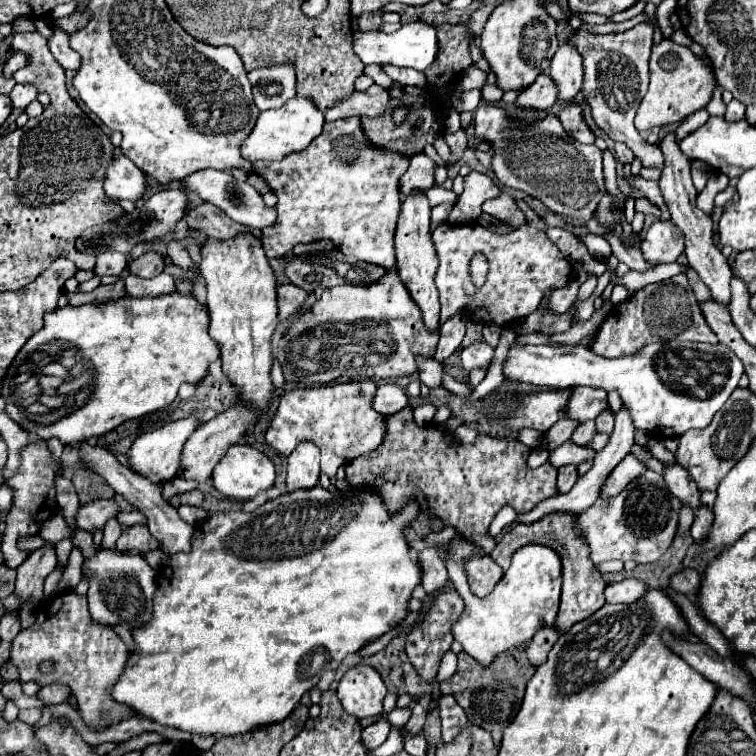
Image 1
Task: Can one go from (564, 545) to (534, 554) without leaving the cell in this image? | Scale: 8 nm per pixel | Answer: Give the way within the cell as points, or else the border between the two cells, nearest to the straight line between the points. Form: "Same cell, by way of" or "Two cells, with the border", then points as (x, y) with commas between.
Two cells, with the border (504, 570), (510, 567), (513, 553), (521, 547), (539, 544), (554, 549), (559, 554), (562, 565), (560, 604)

